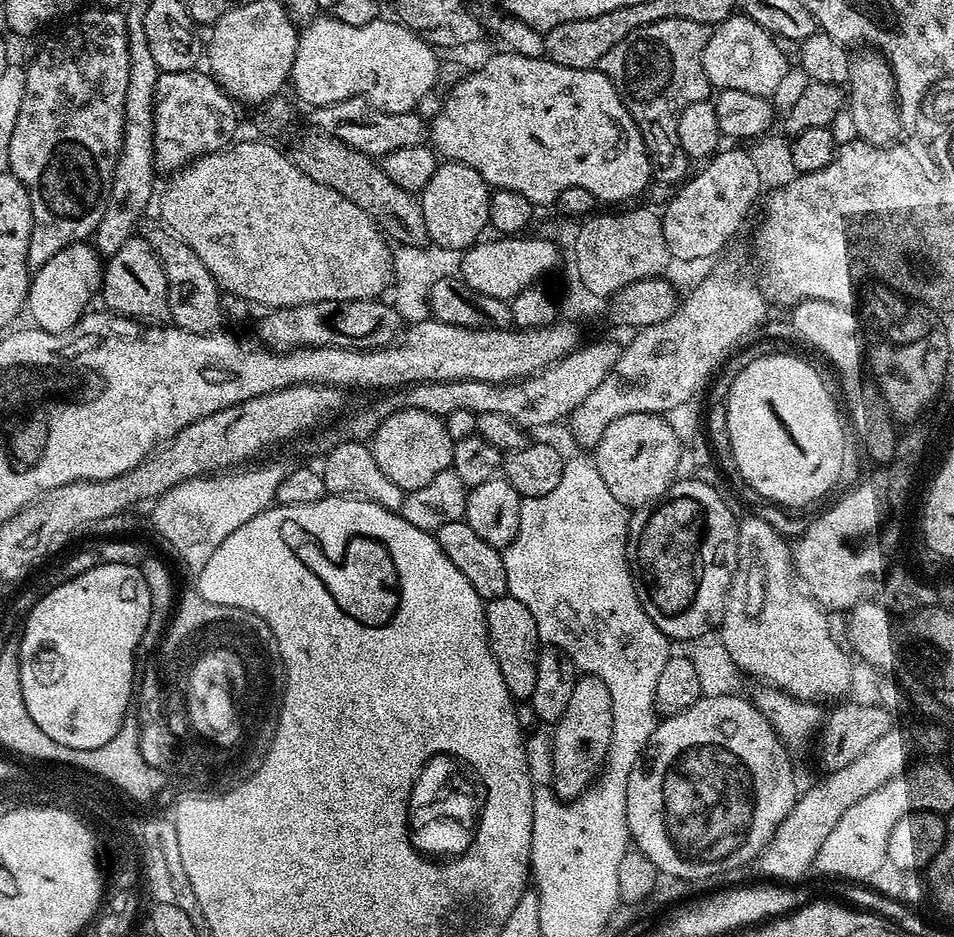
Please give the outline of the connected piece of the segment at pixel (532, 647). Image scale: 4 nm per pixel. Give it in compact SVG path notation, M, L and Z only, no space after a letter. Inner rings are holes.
M507 595L485 603L484 620L488 623L488 641L498 662L498 670L502 670L502 682L506 682L506 690L510 690L513 700L517 702L531 701L534 682L538 682L536 663L540 660L542 647L534 614L530 614L530 610L526 610L518 598Z

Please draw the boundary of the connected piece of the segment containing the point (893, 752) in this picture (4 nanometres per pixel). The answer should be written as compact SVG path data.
M893 726L889 732L882 734L874 746L869 746L860 757L854 758L850 766L842 766L838 770L828 772L825 780L817 782L813 788L799 793L786 818L778 826L778 830L770 838L770 842L756 857L755 867L760 867L762 875L772 882L798 882L806 872L812 872L816 863L818 850L822 850L822 842L830 835L830 830L838 826L838 818L846 814L854 802L858 802L866 794L878 790L894 777L901 775L909 767L912 756L912 740L900 729Z

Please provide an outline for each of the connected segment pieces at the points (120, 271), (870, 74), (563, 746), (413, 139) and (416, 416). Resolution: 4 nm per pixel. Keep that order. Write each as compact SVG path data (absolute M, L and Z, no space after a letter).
M134 234L132 237L128 239L123 245L122 250L118 250L118 254L114 254L113 256L107 257L106 263L102 268L102 296L104 292L104 304L103 307L105 309L111 310L121 316L129 317L137 322L145 322L144 320L160 320L156 322L164 322L169 319L168 315L168 279L166 278L166 274L162 270L162 266L160 265L160 260L154 254L154 250L146 241L144 241L143 235Z
M856 50L849 55L850 70L846 85L846 116L852 119L852 128L859 139L879 148L897 143L902 113L896 102L896 79L888 59L875 50Z
M581 675L577 679L574 691L570 693L570 706L566 714L555 721L556 733L552 736L552 784L551 791L561 800L575 800L588 788L592 787L598 773L608 758L612 741L612 699L606 682L597 676Z
M363 98L343 100L337 104L325 104L317 107L317 129L341 140L348 147L356 148L362 154L383 158L394 150L402 150L402 146L418 146L426 140L426 120L419 116L419 111L411 112L379 112Z
M402 408L385 416L370 437L374 462L405 494L426 486L437 474L451 469L453 443L441 417L413 408Z

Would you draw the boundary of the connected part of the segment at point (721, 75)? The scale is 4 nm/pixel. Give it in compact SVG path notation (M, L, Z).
M743 14L729 15L715 27L711 29L702 54L702 66L709 85L716 90L746 90L746 94L775 97L788 72L788 60L776 45L779 44L777 37Z

